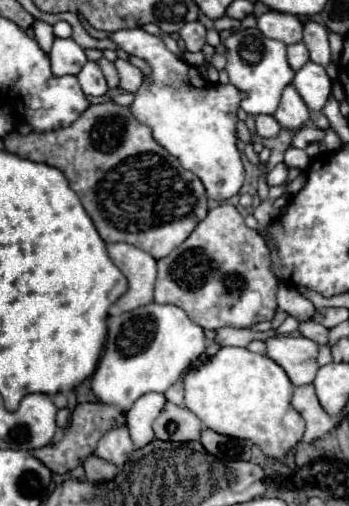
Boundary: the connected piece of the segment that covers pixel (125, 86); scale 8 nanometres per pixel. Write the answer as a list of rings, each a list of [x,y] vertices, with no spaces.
[[[118,58],[114,64],[116,64],[118,76],[120,76],[120,86],[118,86],[118,88],[122,88],[124,92],[134,92],[134,90],[138,90],[138,86],[142,84],[144,74],[142,74],[136,66],[132,66],[128,60],[120,60],[120,58]]]

